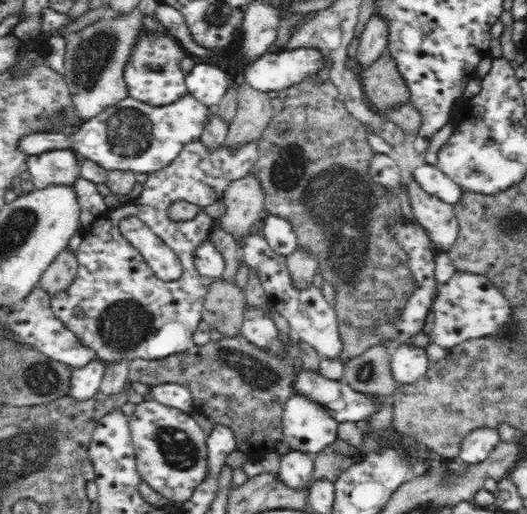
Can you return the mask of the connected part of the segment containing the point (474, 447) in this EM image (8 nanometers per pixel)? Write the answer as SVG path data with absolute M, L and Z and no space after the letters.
M481 427L474 429L461 444L459 457L468 464L477 464L488 459L492 449L501 443L497 429Z

